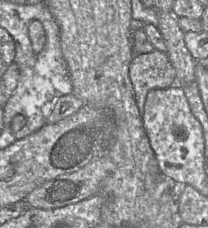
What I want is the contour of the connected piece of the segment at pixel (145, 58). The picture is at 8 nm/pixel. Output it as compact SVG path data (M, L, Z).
M153 50L151 53L134 55L129 67L129 78L134 88L135 100L142 117L147 94L153 89L165 89L175 85L175 70L166 53Z

